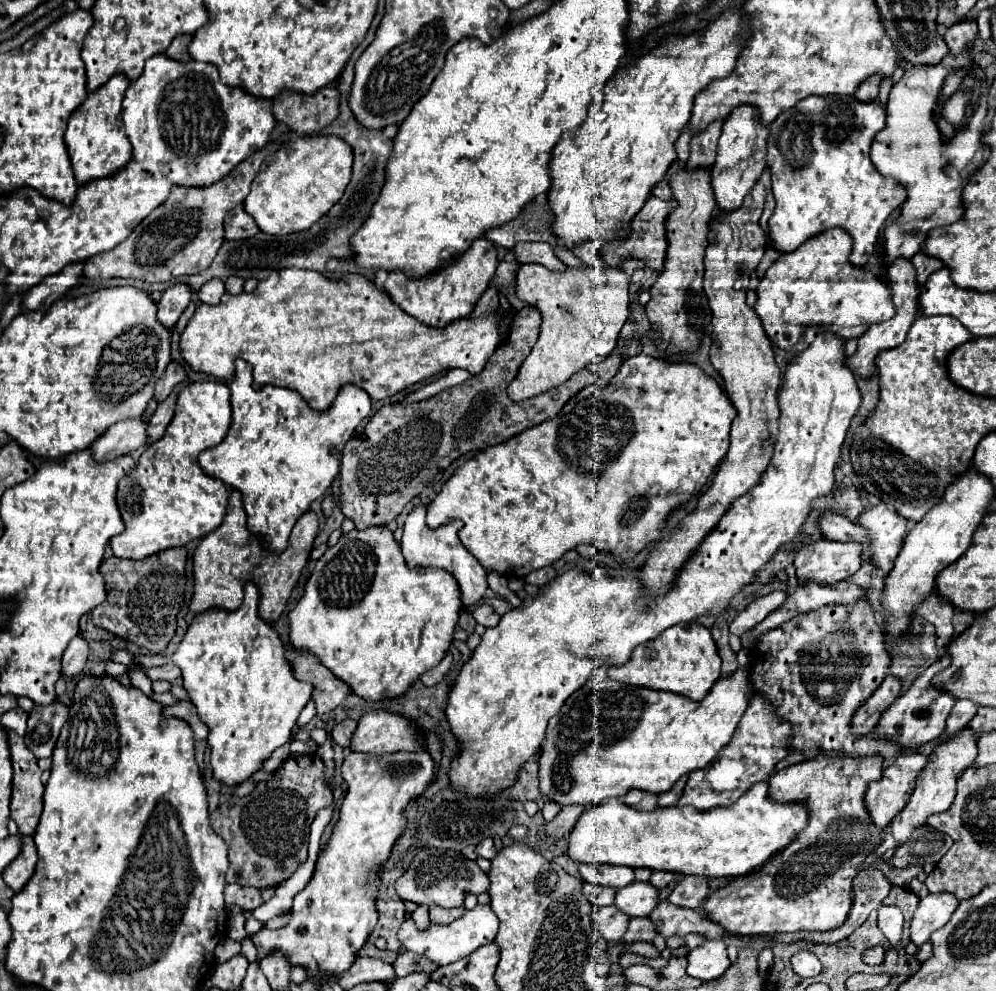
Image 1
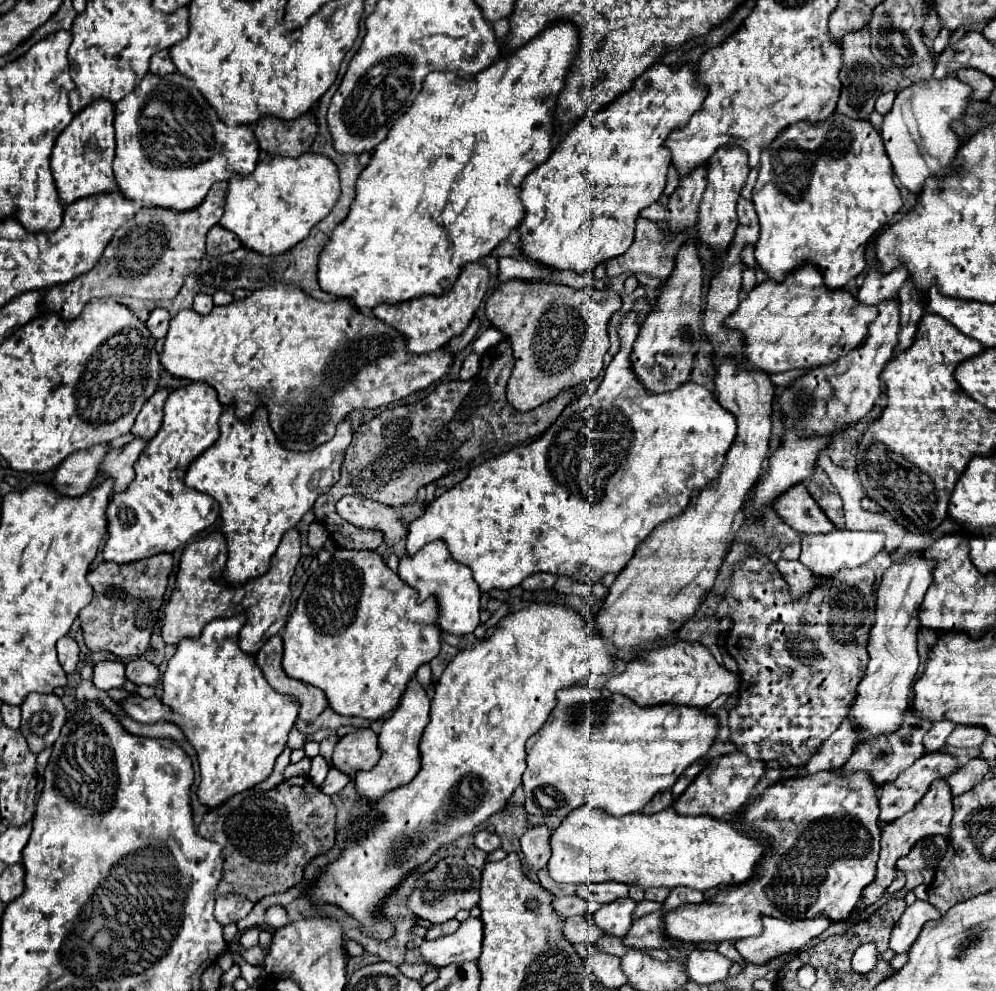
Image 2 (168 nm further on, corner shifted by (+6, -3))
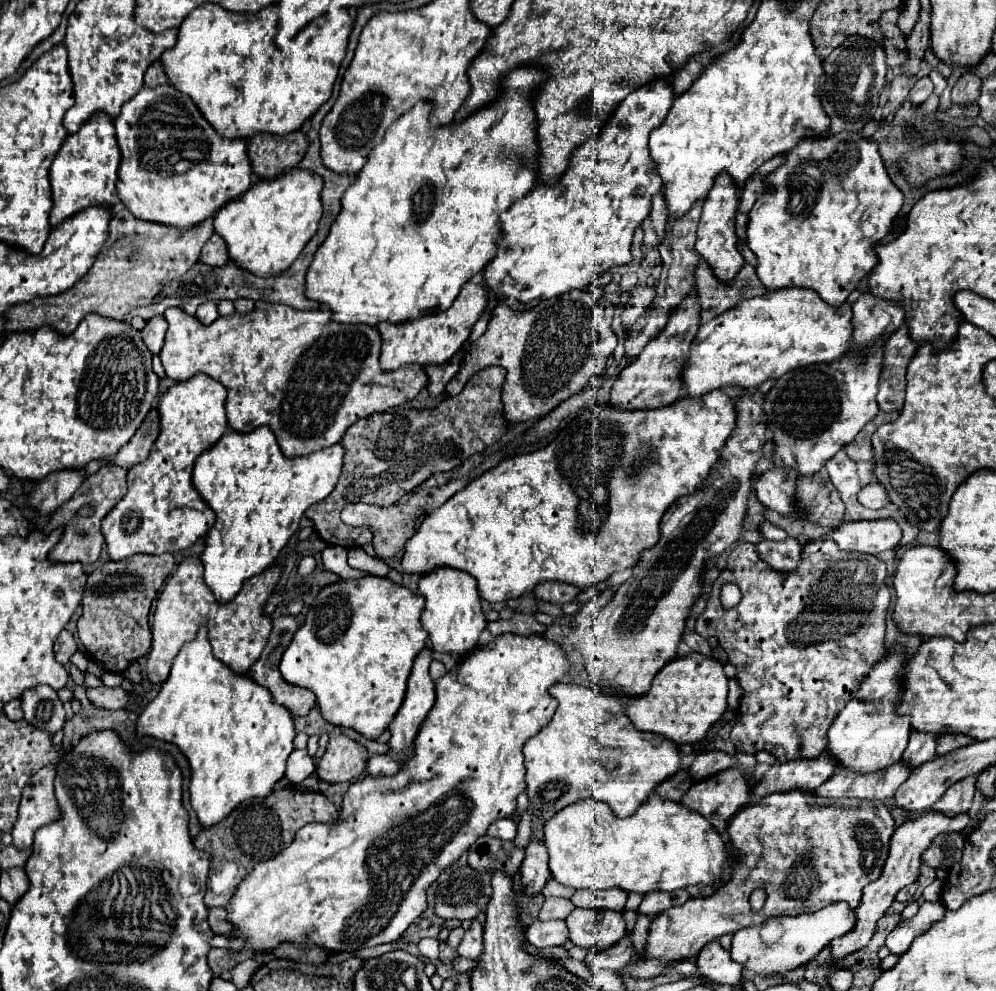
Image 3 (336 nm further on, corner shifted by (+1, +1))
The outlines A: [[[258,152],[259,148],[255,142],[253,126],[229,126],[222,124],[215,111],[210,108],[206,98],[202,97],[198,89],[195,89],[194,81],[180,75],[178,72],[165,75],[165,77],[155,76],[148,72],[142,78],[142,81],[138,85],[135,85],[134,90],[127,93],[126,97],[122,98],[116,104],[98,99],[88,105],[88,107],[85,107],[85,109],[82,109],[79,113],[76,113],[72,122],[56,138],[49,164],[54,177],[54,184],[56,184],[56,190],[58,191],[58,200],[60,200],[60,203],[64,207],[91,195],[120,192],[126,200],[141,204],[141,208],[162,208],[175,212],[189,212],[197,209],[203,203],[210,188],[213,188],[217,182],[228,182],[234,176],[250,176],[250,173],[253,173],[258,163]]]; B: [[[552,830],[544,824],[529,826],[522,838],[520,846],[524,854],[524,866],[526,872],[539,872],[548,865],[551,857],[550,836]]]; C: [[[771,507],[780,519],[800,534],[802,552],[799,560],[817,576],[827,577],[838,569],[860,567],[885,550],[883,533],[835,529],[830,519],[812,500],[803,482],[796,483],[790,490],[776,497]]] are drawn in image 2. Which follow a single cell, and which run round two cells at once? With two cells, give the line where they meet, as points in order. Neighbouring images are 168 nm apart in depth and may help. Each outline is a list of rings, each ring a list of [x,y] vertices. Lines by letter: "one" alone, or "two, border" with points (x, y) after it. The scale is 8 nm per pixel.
A: two, border (114, 104), (112, 120), (114, 157), (112, 171), (118, 191)
B: one
C: two, border (835, 529), (825, 533), (802, 533), (800, 535)

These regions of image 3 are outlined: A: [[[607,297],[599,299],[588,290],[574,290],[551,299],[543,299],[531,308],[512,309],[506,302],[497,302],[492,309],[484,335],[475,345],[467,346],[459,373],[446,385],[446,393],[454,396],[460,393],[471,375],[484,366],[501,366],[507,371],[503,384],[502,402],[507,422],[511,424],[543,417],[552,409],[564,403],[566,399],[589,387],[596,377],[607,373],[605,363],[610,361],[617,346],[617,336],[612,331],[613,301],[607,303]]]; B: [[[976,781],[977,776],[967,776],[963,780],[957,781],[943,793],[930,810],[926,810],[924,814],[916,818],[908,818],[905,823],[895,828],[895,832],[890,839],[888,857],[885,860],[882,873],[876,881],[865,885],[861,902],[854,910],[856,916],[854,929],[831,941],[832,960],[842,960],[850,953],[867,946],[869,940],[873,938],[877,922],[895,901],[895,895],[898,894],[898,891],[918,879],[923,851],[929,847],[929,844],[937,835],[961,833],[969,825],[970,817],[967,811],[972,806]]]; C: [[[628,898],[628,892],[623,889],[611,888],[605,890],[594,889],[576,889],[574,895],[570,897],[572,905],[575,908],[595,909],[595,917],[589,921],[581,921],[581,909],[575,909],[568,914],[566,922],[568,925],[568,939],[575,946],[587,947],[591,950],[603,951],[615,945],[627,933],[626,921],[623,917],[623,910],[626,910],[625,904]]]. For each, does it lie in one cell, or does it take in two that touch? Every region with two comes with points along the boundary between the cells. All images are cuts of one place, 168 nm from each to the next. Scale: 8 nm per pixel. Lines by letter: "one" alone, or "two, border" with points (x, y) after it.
A: one
B: two, border (932, 809), (941, 811), (945, 815), (956, 815), (961, 812), (966, 814)
C: two, border (596, 910), (610, 908), (613, 911), (621, 912)

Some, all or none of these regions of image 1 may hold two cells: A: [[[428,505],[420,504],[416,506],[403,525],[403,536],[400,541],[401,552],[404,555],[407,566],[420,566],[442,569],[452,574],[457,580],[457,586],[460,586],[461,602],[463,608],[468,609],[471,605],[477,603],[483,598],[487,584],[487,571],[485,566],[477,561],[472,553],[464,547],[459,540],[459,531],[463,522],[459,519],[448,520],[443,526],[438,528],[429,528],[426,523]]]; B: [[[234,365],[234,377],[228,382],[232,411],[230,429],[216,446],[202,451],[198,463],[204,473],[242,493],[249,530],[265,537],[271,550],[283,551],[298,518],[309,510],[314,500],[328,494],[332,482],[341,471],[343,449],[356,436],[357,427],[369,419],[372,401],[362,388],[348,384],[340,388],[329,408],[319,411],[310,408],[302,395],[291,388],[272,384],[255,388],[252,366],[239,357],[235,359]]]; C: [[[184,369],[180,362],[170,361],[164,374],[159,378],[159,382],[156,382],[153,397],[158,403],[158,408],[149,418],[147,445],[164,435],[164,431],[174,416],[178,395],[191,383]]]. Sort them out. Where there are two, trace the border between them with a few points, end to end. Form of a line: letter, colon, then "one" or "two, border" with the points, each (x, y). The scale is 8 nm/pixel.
A: one
B: one
C: two, border (186, 376), (168, 395), (157, 402)

